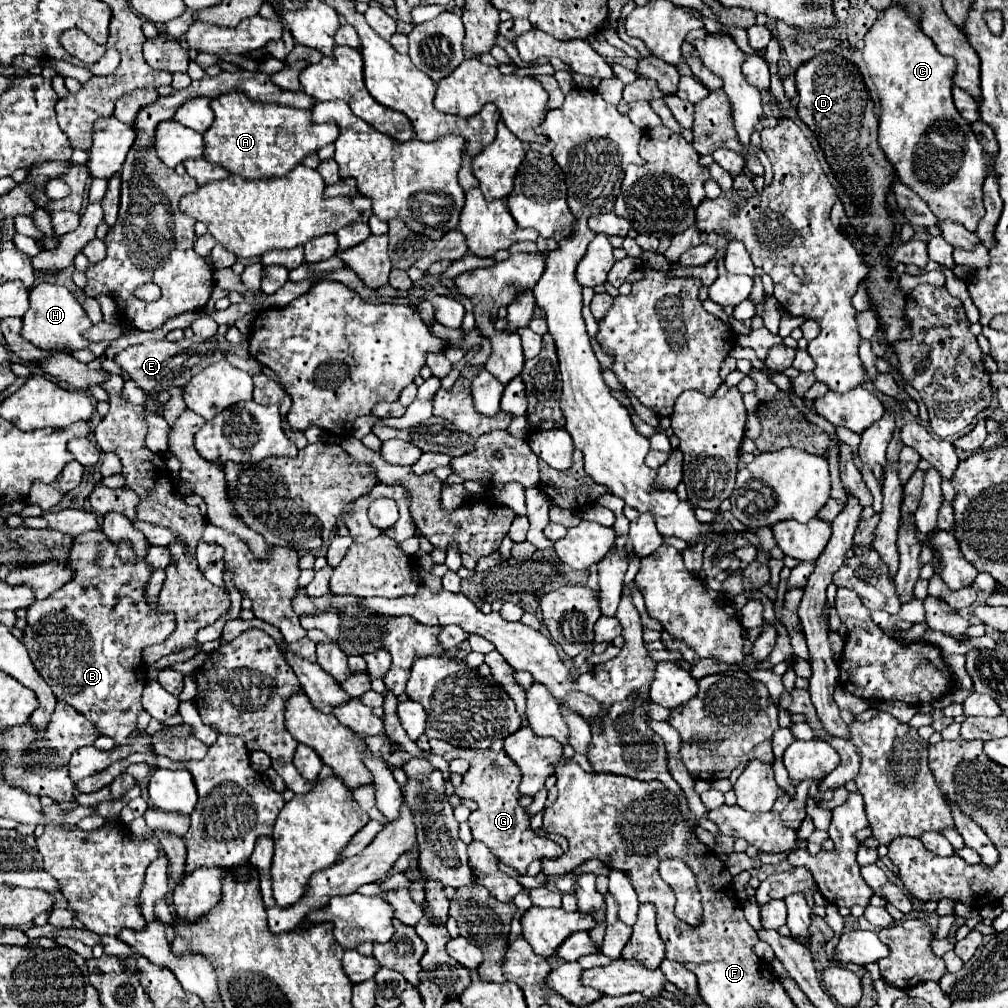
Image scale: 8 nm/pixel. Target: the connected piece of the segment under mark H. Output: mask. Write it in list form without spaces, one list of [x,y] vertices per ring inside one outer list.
[[[42,282],[30,290],[30,308],[24,314],[24,326],[22,334],[28,342],[42,350],[54,350],[54,348],[66,348],[66,350],[78,350],[78,348],[88,348],[92,350],[96,357],[100,357],[106,351],[110,342],[88,342],[84,338],[84,332],[92,328],[92,320],[88,318],[86,310],[82,304],[74,298],[74,294],[58,284]]]

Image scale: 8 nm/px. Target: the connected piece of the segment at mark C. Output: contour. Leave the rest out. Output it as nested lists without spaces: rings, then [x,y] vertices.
[[[890,6],[874,22],[872,32],[864,36],[864,62],[880,98],[880,134],[878,144],[884,150],[888,162],[894,166],[896,176],[902,184],[910,186],[934,212],[936,218],[952,218],[962,222],[966,230],[976,230],[984,216],[982,184],[988,174],[988,156],[978,144],[970,124],[960,118],[952,102],[952,74],[954,60],[942,56],[934,42],[918,30],[916,6]]]

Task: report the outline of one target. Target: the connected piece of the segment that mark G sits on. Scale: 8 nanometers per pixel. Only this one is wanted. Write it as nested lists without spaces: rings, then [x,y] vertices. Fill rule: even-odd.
[[[462,754],[462,758],[468,760],[470,774],[482,774],[482,784],[462,784],[460,788],[456,788],[456,794],[460,798],[470,798],[478,804],[478,808],[468,818],[474,840],[484,842],[500,862],[516,868],[520,874],[526,872],[526,866],[532,860],[562,854],[562,848],[554,840],[530,832],[530,820],[524,814],[524,808],[518,804],[520,768],[506,754]]]

